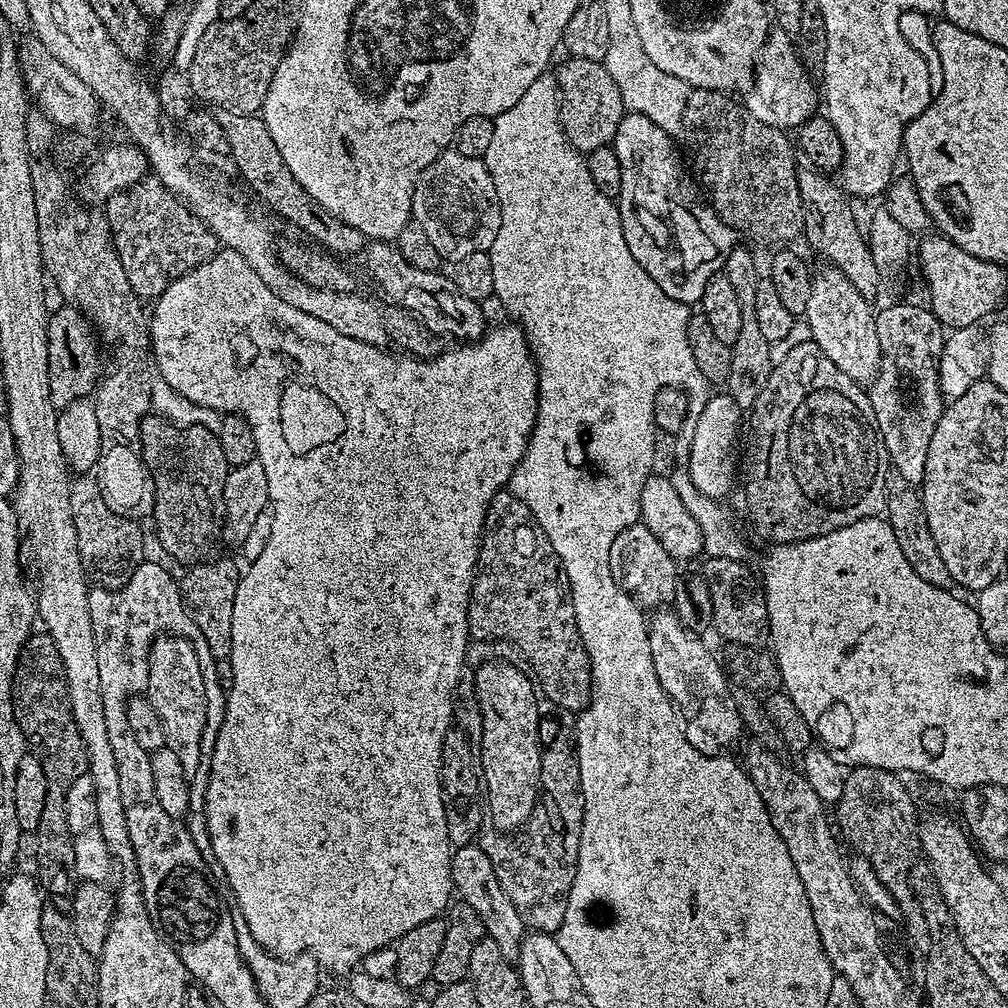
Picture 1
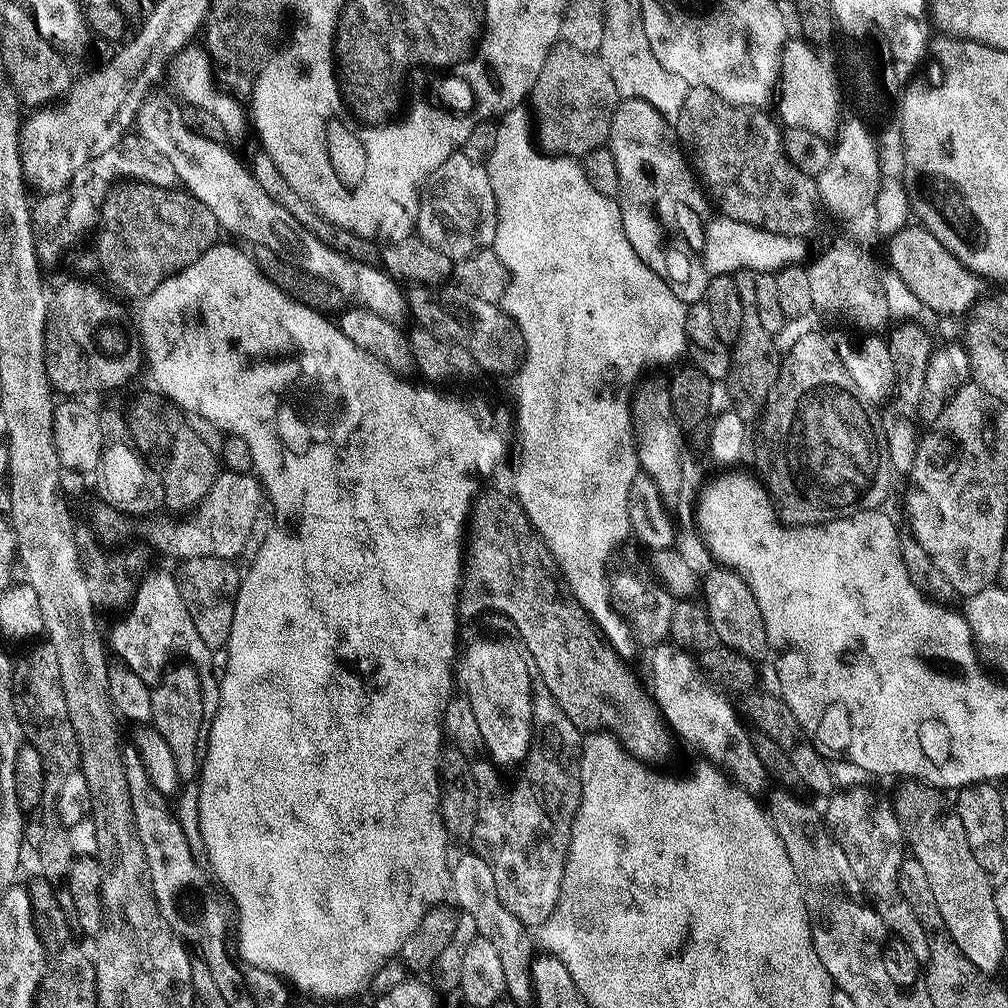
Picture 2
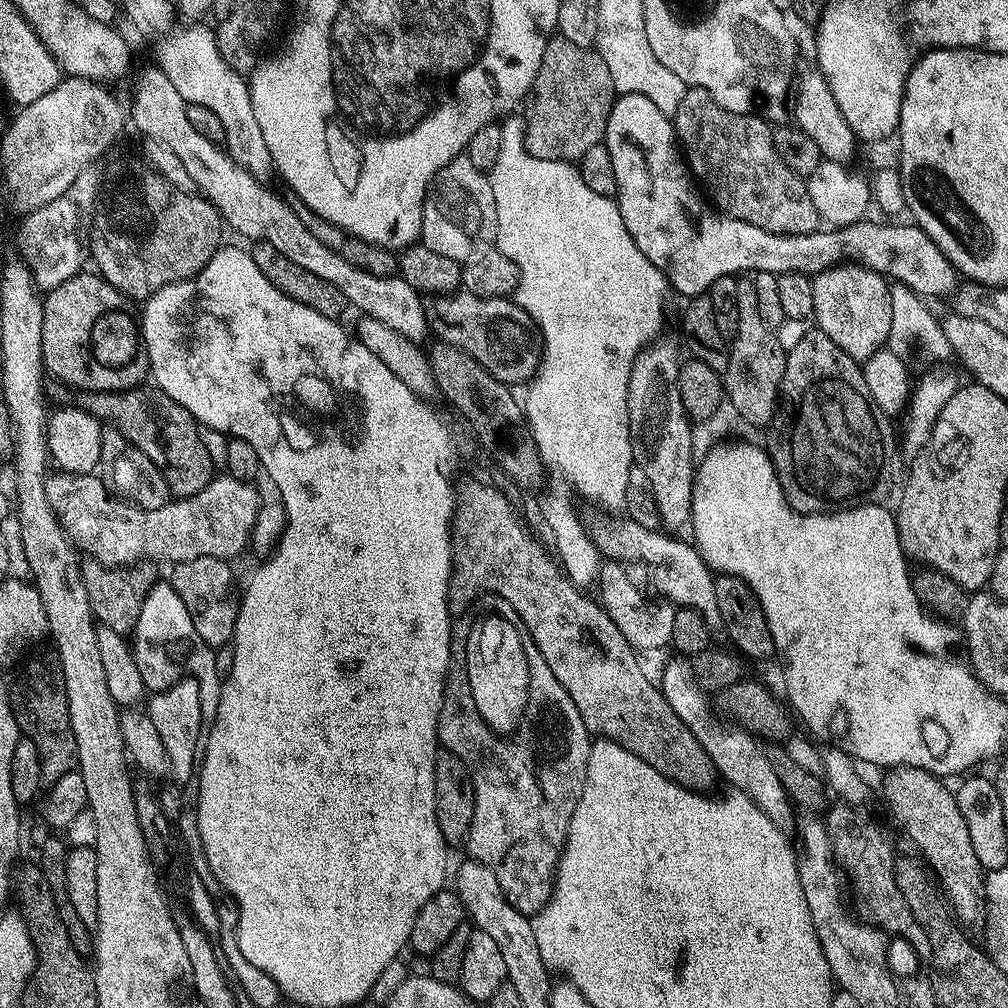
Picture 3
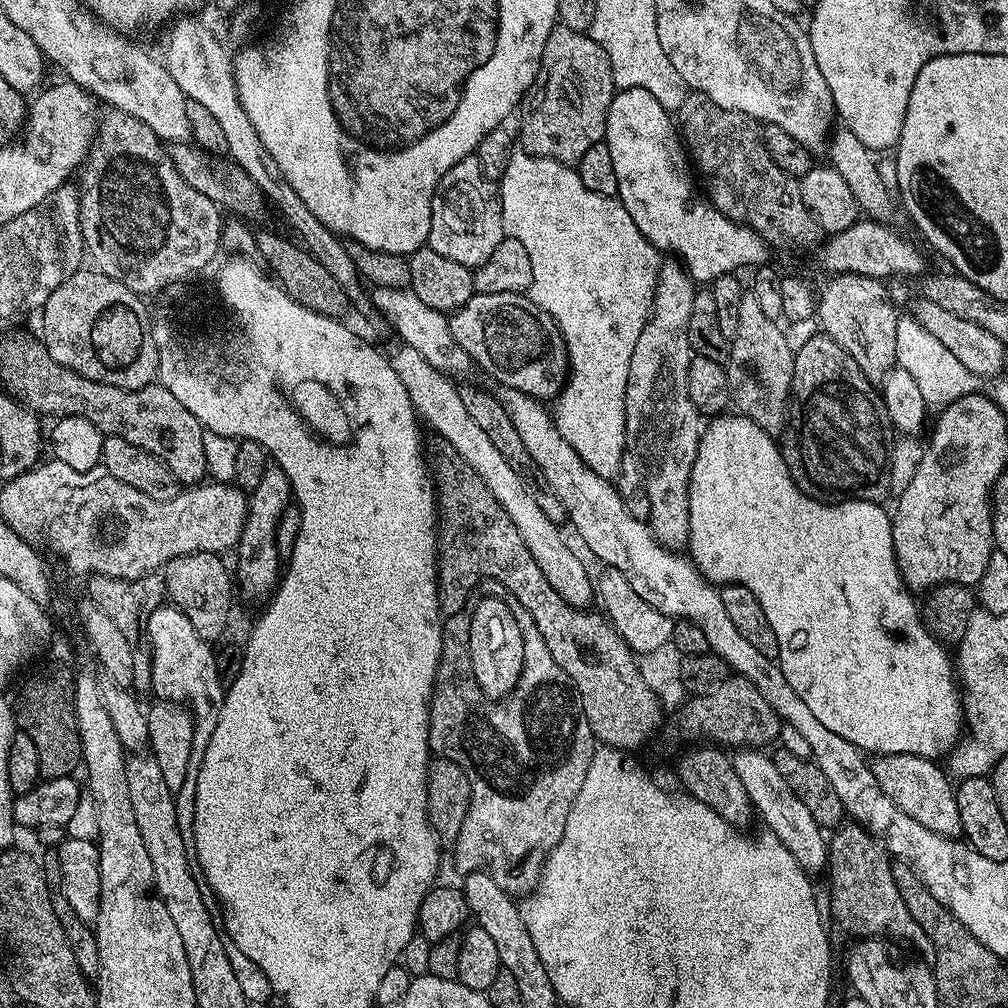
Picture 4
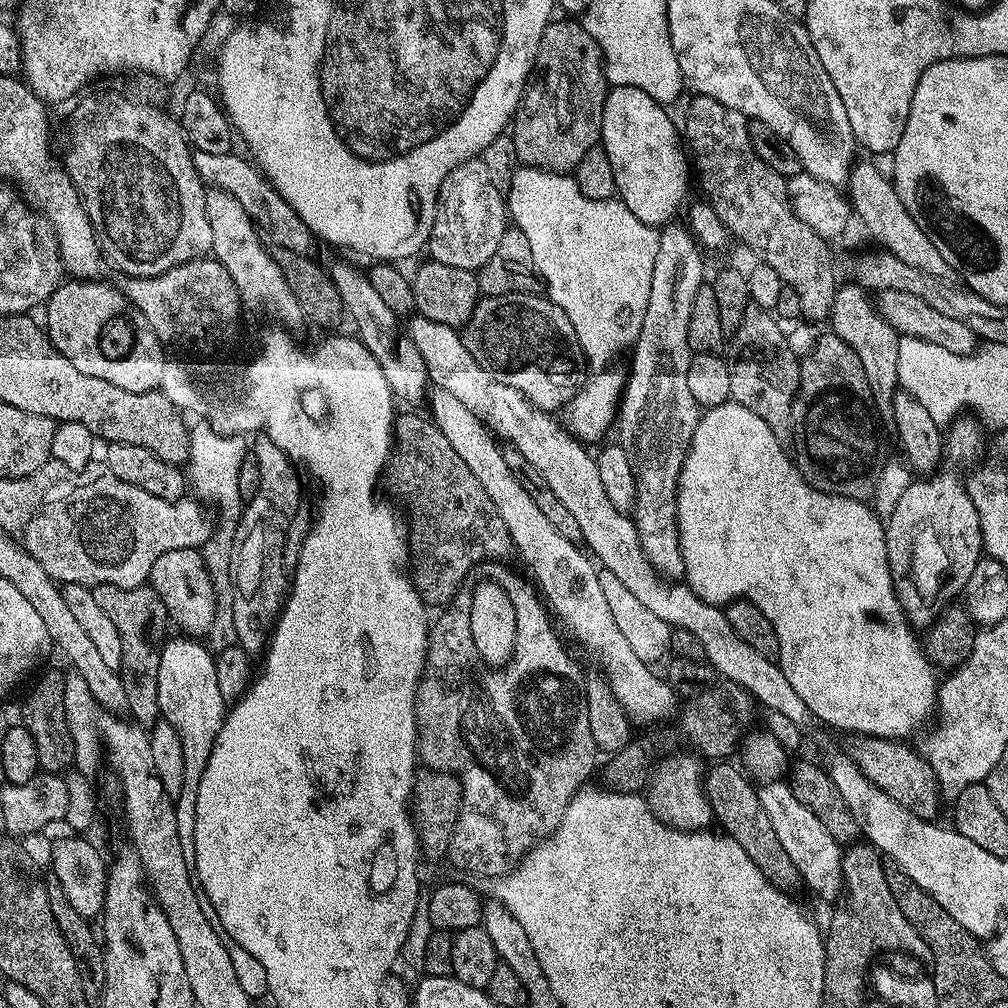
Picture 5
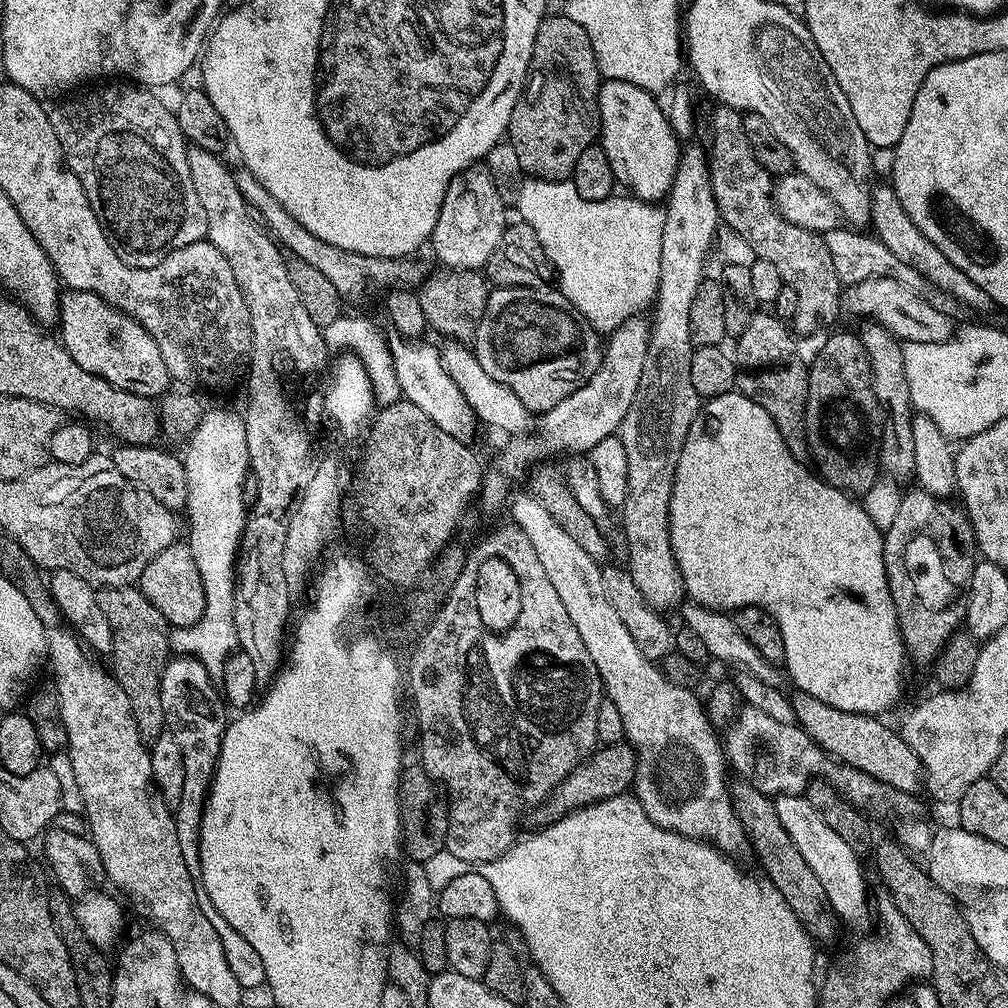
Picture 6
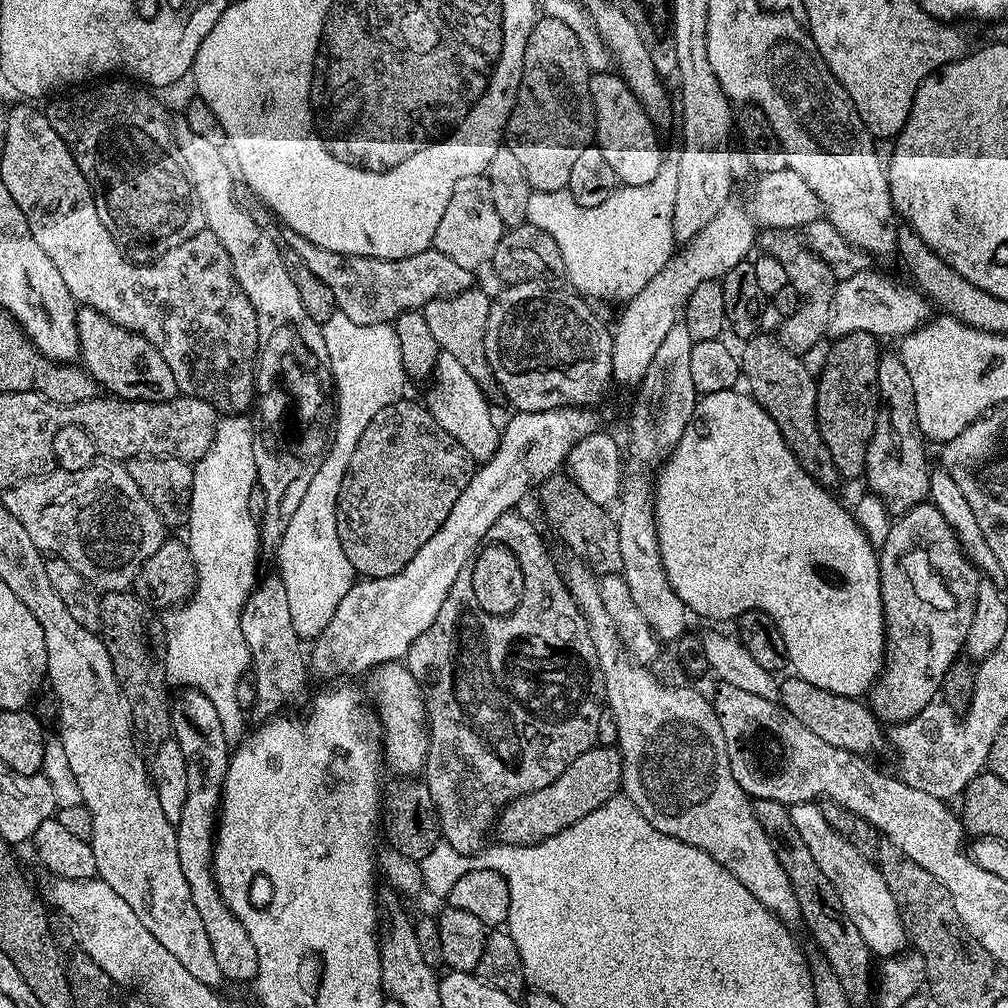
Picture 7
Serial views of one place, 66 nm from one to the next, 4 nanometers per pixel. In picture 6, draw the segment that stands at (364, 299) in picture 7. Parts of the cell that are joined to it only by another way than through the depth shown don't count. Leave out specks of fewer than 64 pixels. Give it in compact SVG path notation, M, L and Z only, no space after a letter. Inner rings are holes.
M245 168L239 169L235 173L235 178L239 192L258 214L260 212L265 220L263 220L263 223L272 238L291 255L302 258L310 266L322 271L322 274L325 274L326 278L330 278L331 282L334 283L334 288L338 290L344 299L358 298L373 287L391 290L397 286L412 286L421 279L420 268L415 264L415 259L374 258L372 255L355 254L354 251L332 246L306 230L300 222L294 219L289 211L262 186L260 180L251 171Z

